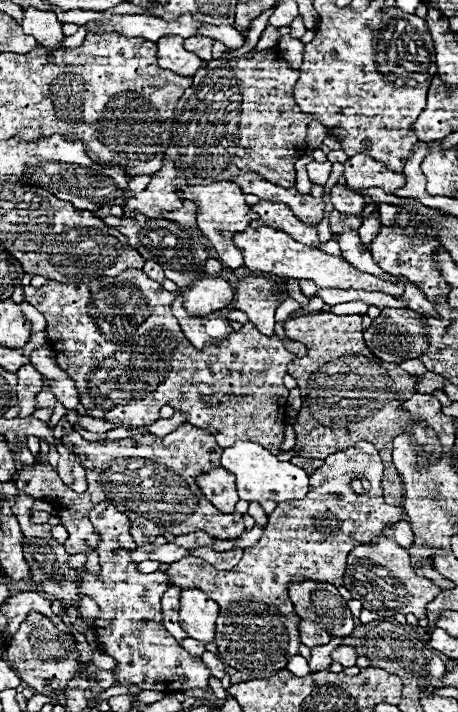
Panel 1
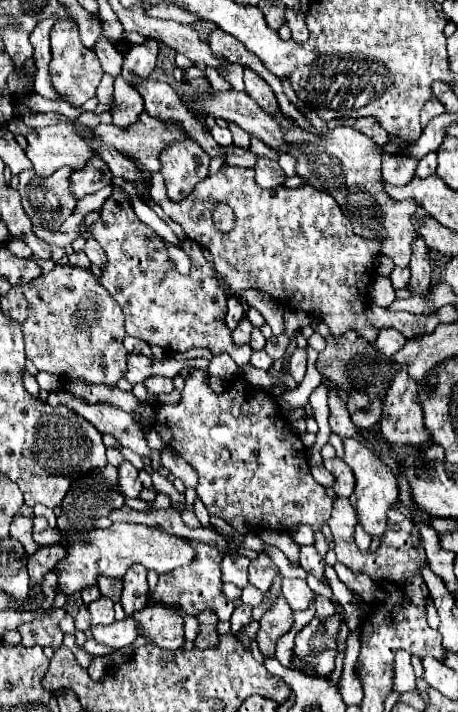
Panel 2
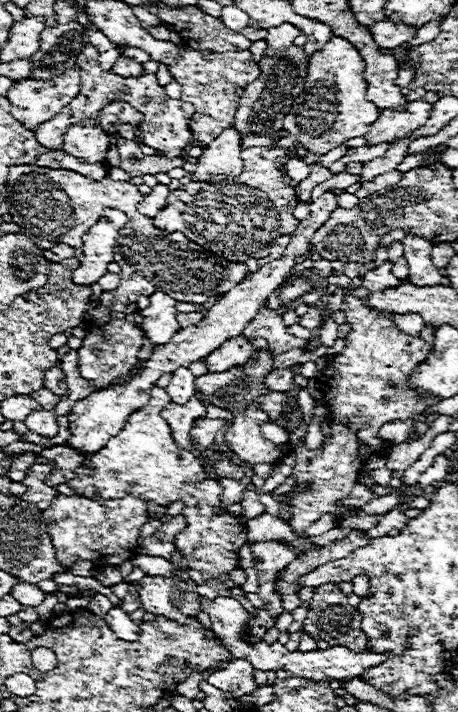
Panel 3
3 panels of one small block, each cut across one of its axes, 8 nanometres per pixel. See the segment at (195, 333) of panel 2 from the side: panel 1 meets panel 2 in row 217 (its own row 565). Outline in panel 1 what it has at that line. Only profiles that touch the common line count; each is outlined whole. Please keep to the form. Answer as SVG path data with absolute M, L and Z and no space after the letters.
M100 502L90 510L90 522L100 536L96 548L100 556L100 574L80 574L82 594L90 596L100 606L100 616L94 622L94 630L104 644L104 652L114 656L118 666L112 670L118 684L136 684L142 690L182 692L190 688L208 688L210 672L200 658L190 656L178 640L174 640L162 626L160 598L170 586L164 572L142 574L136 562L130 558L130 550L136 548L130 536L130 520L118 512L112 504Z

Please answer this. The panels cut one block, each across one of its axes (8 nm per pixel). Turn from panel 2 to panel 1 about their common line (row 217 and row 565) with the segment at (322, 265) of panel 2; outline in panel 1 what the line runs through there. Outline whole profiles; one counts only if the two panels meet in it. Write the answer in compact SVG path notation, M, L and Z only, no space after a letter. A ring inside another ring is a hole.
M360 440L346 450L330 454L324 466L310 474L310 492L306 498L278 502L274 512L268 514L262 538L244 550L242 560L232 570L216 570L210 564L210 578L206 578L206 560L196 556L168 564L166 574L170 576L170 584L182 590L198 588L220 606L214 644L226 666L252 678L274 676L276 670L286 668L286 662L298 654L300 618L288 598L286 584L312 578L342 586L346 556L358 544L370 542L386 526L404 518L402 508L385 502L381 488L383 470L382 458L374 444ZM362 478L370 482L370 488L356 494L352 480Z

